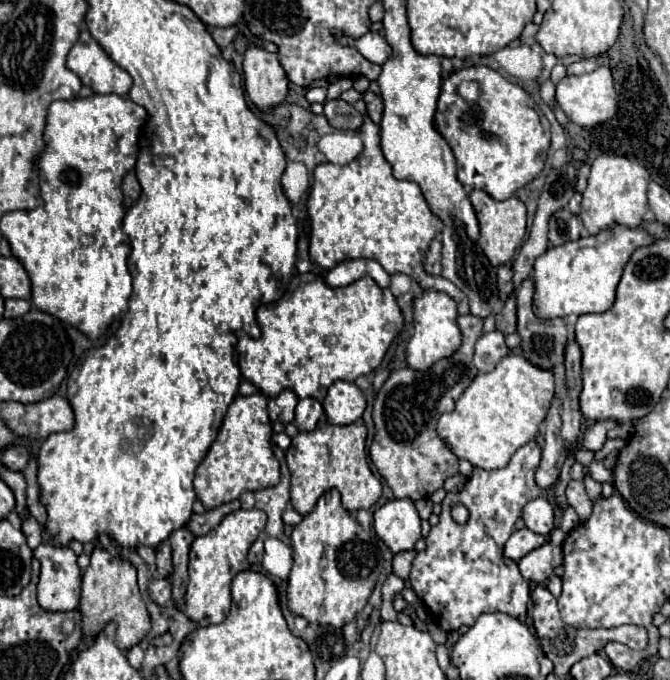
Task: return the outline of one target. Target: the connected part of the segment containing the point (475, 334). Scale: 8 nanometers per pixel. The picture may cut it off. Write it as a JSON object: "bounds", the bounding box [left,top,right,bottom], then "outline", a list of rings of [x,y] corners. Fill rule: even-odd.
{"bounds":[369,315,483,499],"outline":[[[459,315],[459,329],[463,333],[463,345],[447,359],[437,361],[429,371],[413,371],[409,367],[397,369],[383,383],[373,405],[375,437],[369,447],[369,455],[379,475],[391,487],[395,499],[427,499],[443,487],[447,477],[459,473],[459,461],[437,435],[437,419],[443,413],[455,409],[461,393],[471,385],[477,375],[473,365],[473,345],[481,337],[483,319],[475,315]]]}

